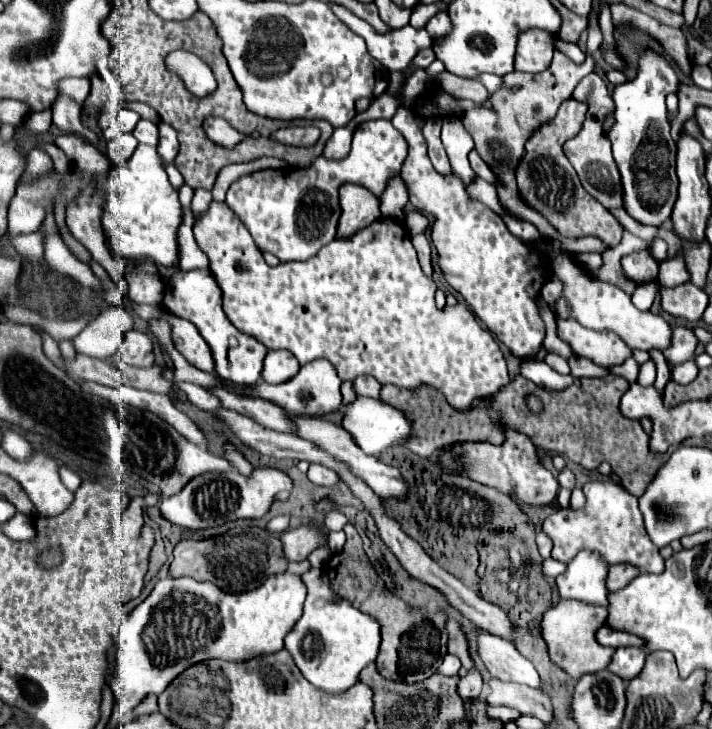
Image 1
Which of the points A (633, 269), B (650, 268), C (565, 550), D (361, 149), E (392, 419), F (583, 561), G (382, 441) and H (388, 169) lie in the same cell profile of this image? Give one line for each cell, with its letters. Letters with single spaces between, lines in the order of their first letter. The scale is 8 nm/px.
A B
C
D H
E G
F

